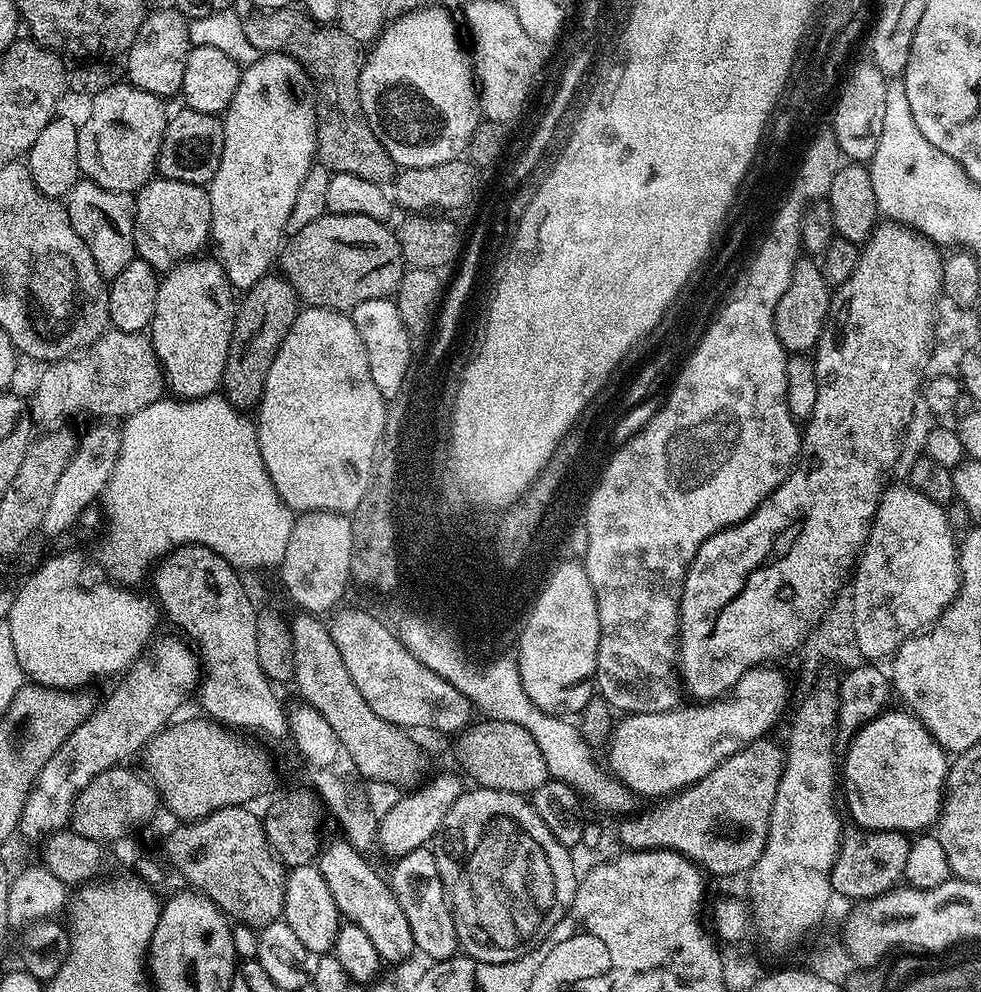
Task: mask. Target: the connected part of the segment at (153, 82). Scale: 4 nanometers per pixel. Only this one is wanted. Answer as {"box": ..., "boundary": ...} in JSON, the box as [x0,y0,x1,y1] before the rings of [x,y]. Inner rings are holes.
{"box":[126,6,194,98],"boundary":[[[172,6],[160,8],[157,12],[149,11],[145,15],[144,22],[126,53],[127,79],[133,86],[161,98],[175,97],[179,93],[186,74],[186,58],[194,47],[190,42],[188,21],[189,17]]]}

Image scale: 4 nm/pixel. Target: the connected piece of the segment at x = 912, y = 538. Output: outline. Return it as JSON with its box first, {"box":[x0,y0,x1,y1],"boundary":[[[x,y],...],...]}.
{"box":[856,482,960,662],"boundary":[[[904,482],[893,488],[892,485],[885,487],[880,495],[880,505],[872,520],[868,541],[856,561],[860,570],[856,585],[856,636],[859,637],[860,648],[874,662],[880,662],[883,656],[891,657],[912,636],[931,628],[960,593],[958,536],[952,533],[952,524],[944,512],[947,512],[945,505],[935,504],[926,498],[926,494]]]}

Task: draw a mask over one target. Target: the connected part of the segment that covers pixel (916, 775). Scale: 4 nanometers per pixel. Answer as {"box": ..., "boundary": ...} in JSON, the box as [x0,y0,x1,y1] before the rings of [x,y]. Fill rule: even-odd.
{"box":[842,710,949,834],"boundary":[[[885,710],[857,730],[842,756],[842,804],[852,815],[851,823],[869,832],[920,834],[939,821],[944,789],[948,783],[949,753],[928,732],[928,727],[907,710]]]}

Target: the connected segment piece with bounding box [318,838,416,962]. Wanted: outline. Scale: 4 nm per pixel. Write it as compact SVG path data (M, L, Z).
M337 838L328 849L321 851L318 856L318 867L326 884L330 886L330 893L334 896L337 910L341 917L349 923L356 924L366 933L370 941L374 942L374 947L378 950L381 961L404 960L408 955L413 955L416 943L414 934L410 934L410 922L406 922L406 914L402 914L402 906L398 906L398 898L394 898L389 881L384 880L368 865L369 857L365 853L359 852L354 846L348 844L343 838Z

